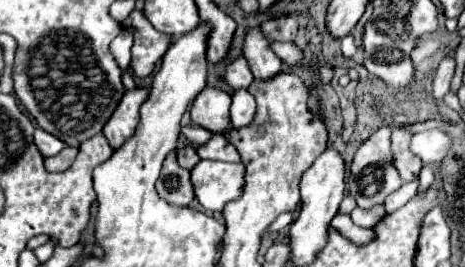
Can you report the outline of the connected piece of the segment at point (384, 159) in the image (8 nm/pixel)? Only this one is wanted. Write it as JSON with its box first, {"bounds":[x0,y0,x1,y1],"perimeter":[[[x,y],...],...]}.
{"bounds":[347,127,403,211],"perimeter":[[[389,127],[375,131],[365,143],[361,143],[361,147],[357,149],[357,153],[351,161],[351,167],[349,167],[351,177],[347,181],[347,187],[349,187],[349,195],[355,197],[357,207],[361,207],[363,211],[369,211],[375,205],[381,205],[389,193],[393,193],[395,189],[399,189],[403,185],[403,181],[397,177],[397,171],[391,165],[389,137],[391,137]]]}

